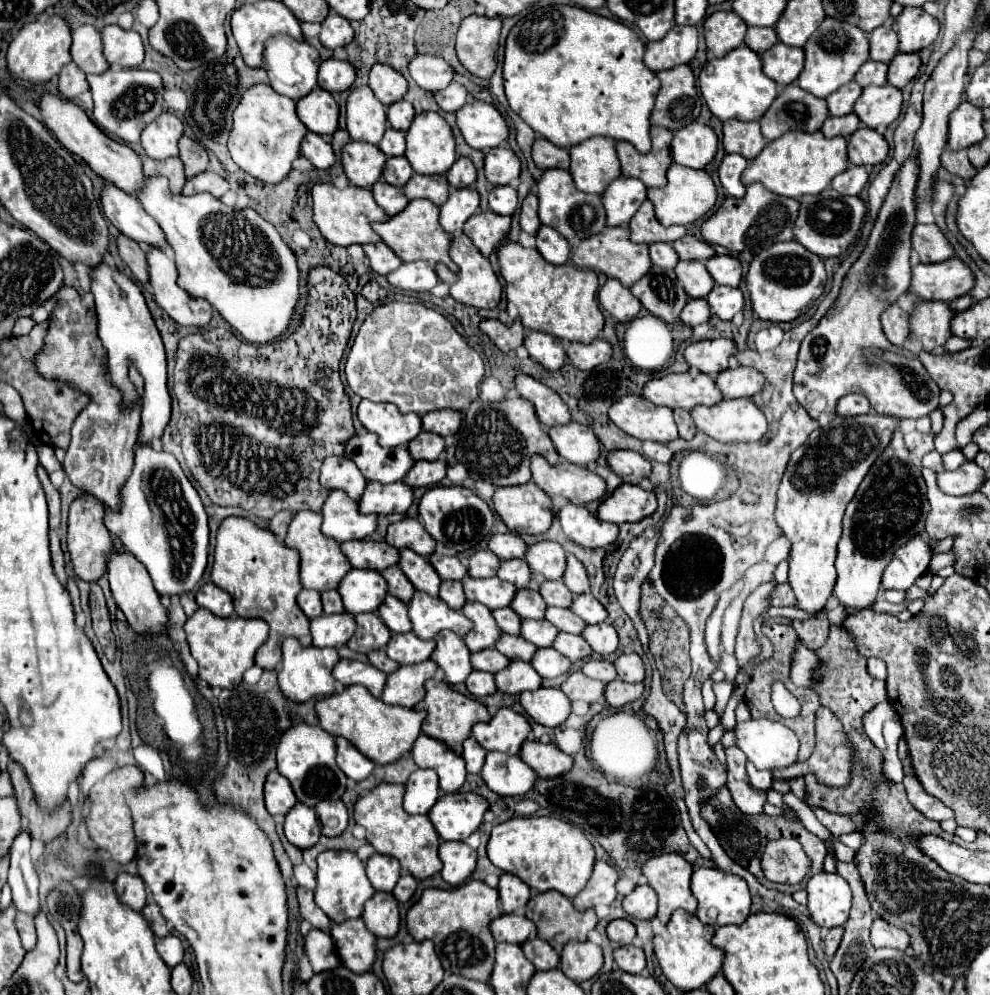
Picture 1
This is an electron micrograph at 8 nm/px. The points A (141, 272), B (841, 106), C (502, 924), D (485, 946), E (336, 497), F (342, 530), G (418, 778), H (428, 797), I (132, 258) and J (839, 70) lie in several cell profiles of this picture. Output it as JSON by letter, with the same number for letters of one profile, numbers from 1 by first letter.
{"A":1,"B":2,"C":3,"D":4,"E":5,"F":5,"G":6,"H":6,"I":1,"J":7}

